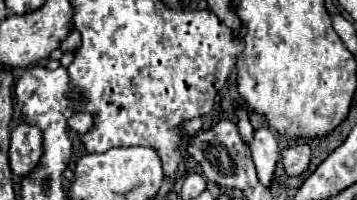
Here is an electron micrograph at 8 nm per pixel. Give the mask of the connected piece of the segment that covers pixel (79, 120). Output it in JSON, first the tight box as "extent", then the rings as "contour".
{"extent":[68,113,94,133],"contour":[[[76,113],[76,115],[68,121],[68,125],[70,125],[72,131],[88,133],[88,131],[94,127],[94,115],[90,115],[90,113]]]}

